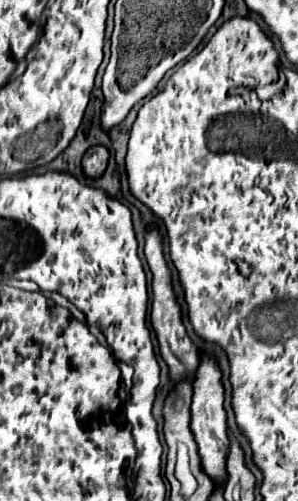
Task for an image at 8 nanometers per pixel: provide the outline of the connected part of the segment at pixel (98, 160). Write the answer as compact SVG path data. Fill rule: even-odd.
M92 146L86 154L84 154L84 158L82 158L82 166L84 166L84 174L88 174L88 176L92 176L92 178L96 178L96 176L100 176L104 170L106 170L106 166L108 166L108 158L110 158L110 152L108 152L108 148L104 148L104 146Z

